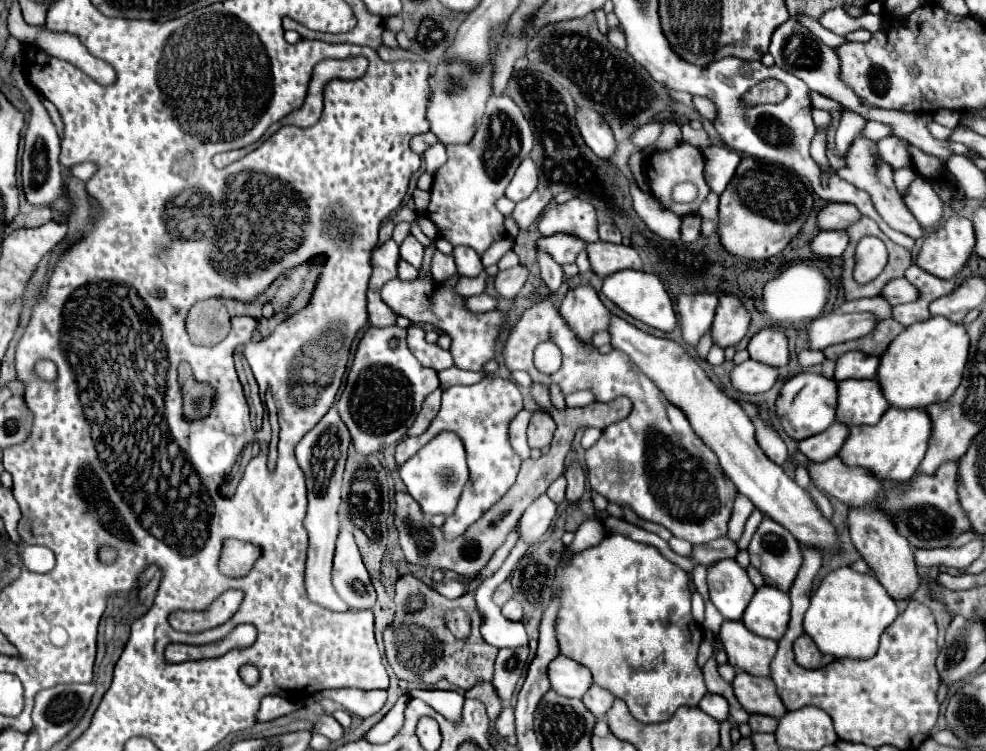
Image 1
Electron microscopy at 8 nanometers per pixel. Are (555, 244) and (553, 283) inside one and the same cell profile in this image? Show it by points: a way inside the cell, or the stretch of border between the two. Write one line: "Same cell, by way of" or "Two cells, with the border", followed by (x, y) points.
Two cells, with the border (537, 248), (540, 248), (542, 249), (542, 251), (548, 253), (549, 256), (552, 256), (562, 266)

